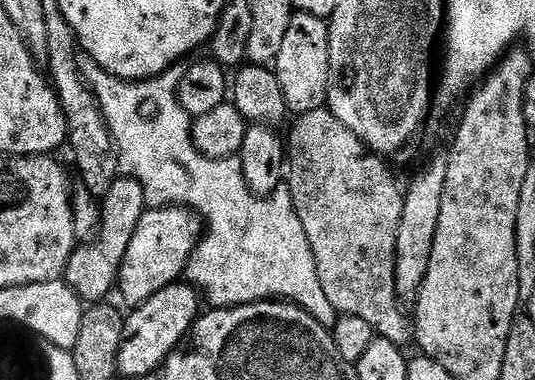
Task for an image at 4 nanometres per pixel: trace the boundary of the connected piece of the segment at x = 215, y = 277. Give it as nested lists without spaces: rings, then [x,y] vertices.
[[[80,54],[77,56],[77,70],[81,70],[84,82],[93,90],[105,114],[105,122],[115,143],[115,159],[119,161],[120,173],[141,182],[148,208],[186,208],[200,217],[205,225],[205,231],[189,258],[185,273],[186,279],[198,289],[202,299],[206,303],[208,300],[211,308],[290,302],[305,309],[314,320],[321,322],[321,326],[328,330],[334,329],[337,313],[333,302],[325,298],[325,290],[321,290],[309,238],[305,238],[305,230],[295,213],[291,189],[280,186],[269,193],[269,198],[254,196],[247,188],[238,158],[214,160],[199,153],[191,137],[193,118],[179,101],[179,83],[184,65],[177,63],[148,80],[122,80],[109,74],[92,56]]]

